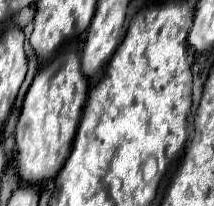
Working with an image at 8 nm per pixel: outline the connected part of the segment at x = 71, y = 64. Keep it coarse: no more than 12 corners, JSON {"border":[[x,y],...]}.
{"border":[[81,48],[41,68],[17,122],[17,172],[51,180],[87,100]]}

